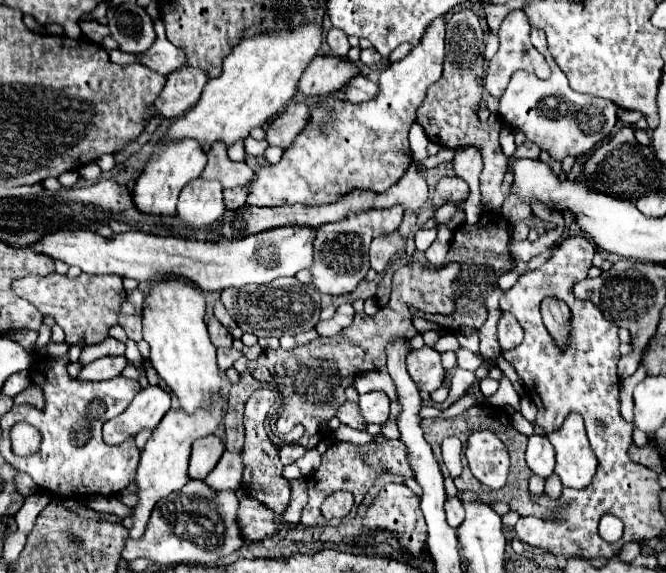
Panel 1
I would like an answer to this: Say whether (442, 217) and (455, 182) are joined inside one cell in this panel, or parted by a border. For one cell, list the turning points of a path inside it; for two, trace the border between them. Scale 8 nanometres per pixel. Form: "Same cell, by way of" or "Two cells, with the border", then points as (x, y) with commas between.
Two cells, with the border (436, 210), (439, 210), (443, 205), (446, 205), (447, 203), (452, 203), (454, 205), (462, 203)

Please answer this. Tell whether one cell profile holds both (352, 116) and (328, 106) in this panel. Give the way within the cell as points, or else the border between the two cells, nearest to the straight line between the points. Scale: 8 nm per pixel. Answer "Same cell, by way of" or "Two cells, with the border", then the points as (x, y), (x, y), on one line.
Same cell, by way of (338, 114)

